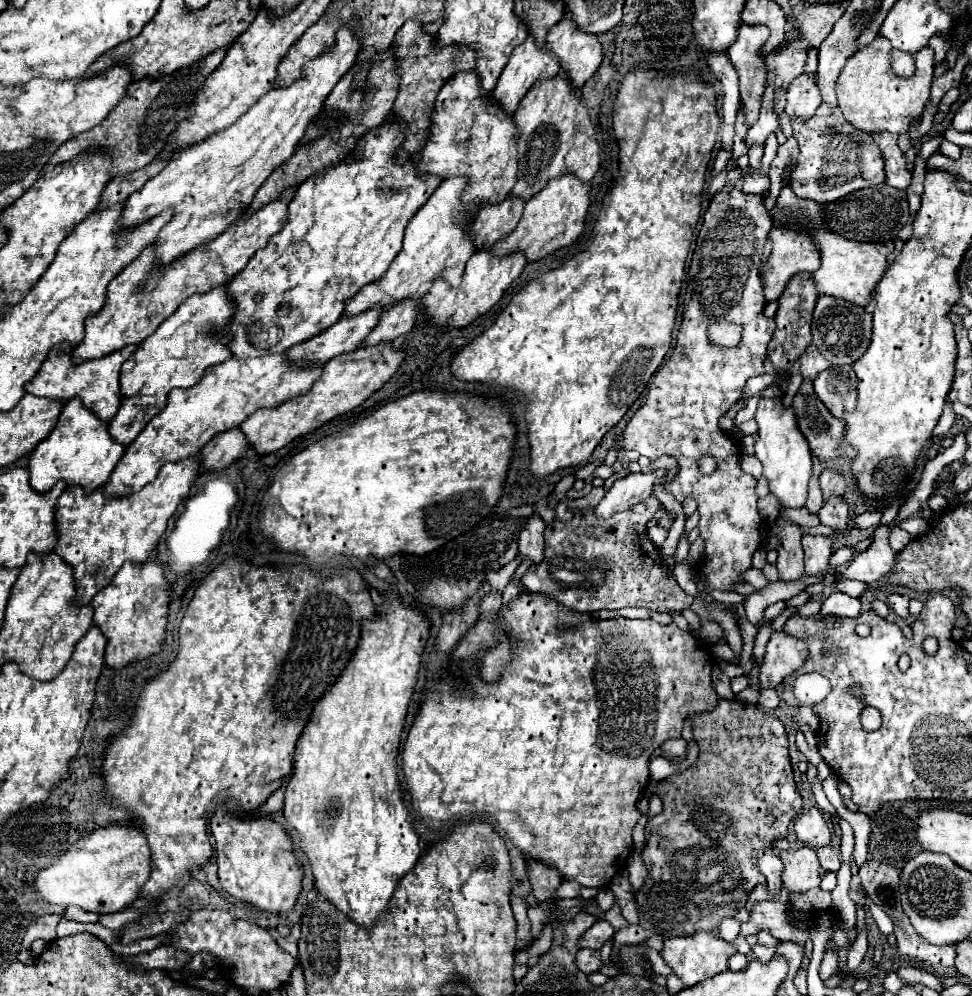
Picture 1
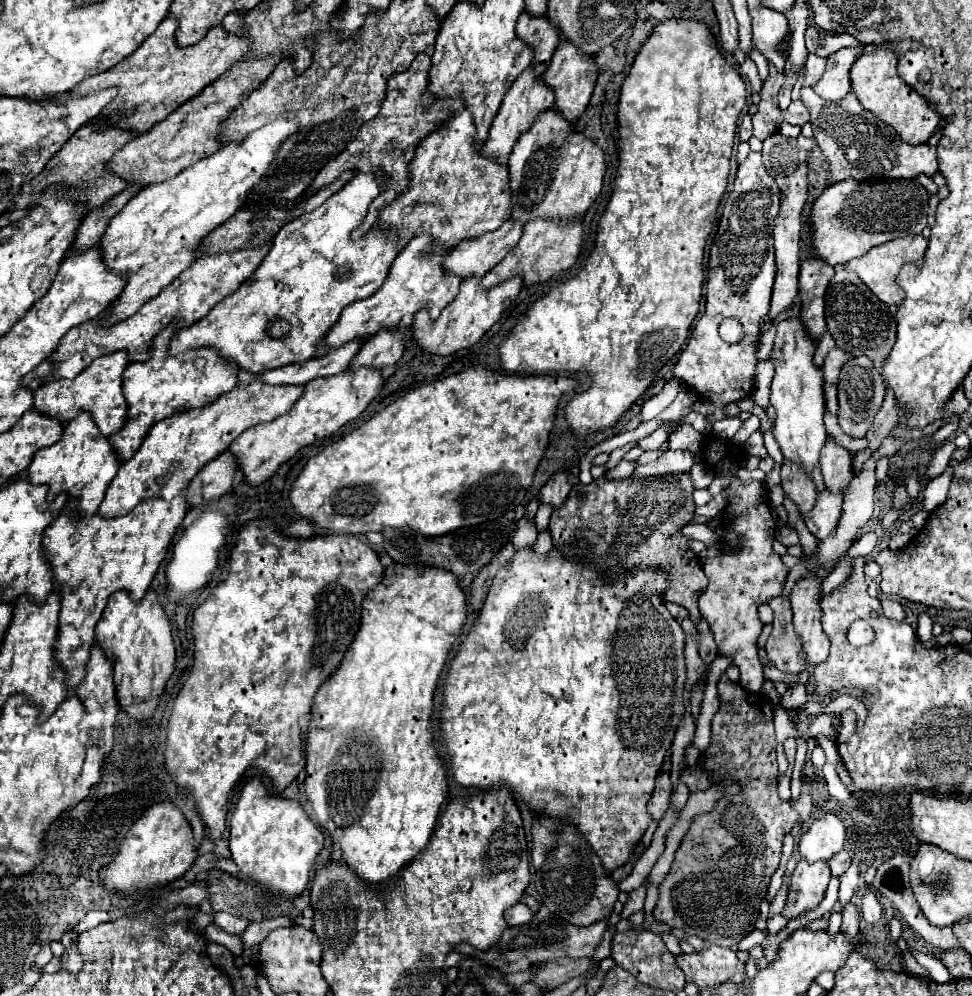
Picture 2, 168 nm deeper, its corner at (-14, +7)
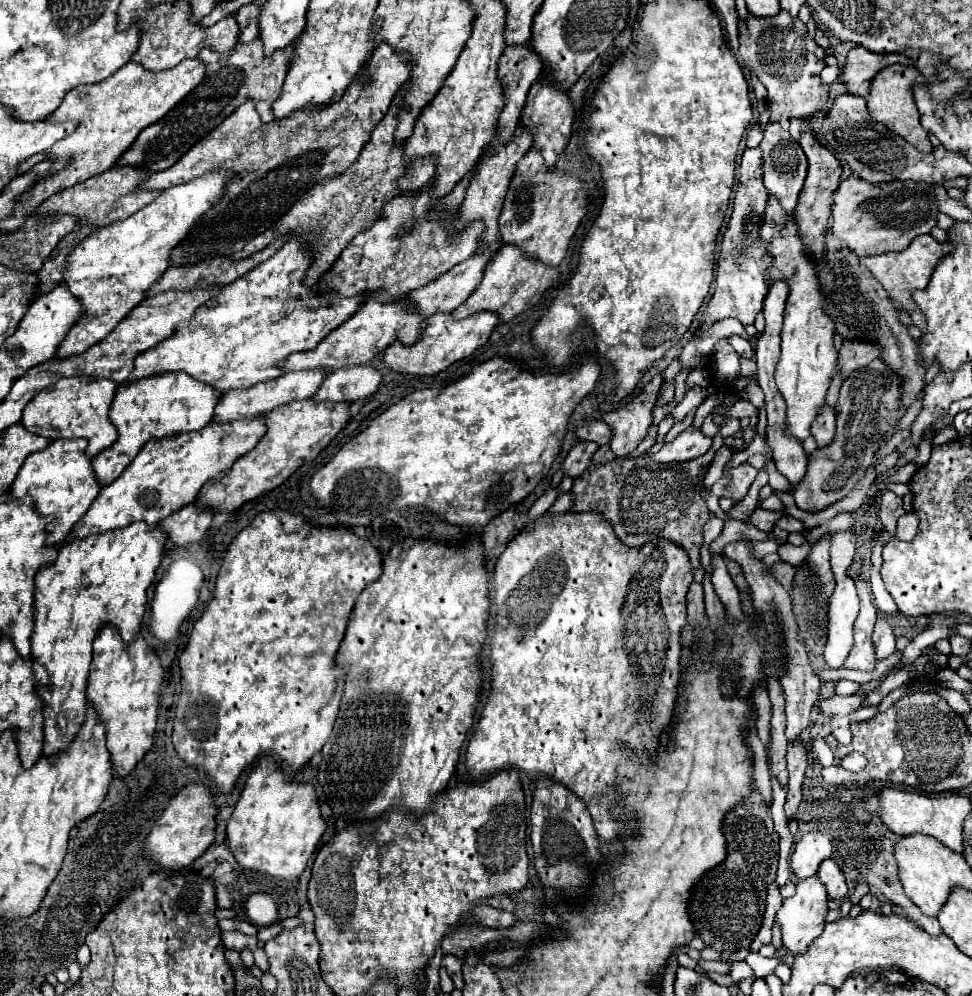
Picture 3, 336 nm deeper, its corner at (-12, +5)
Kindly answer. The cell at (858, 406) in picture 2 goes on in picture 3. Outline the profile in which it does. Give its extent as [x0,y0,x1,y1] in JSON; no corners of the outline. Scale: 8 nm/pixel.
[792,360,904,512]

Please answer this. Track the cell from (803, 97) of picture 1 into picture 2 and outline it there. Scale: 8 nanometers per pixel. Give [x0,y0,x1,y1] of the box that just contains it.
[814,48,864,100]

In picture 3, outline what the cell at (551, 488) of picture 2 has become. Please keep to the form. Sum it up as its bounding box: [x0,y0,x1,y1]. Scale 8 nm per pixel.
[562,442,598,476]

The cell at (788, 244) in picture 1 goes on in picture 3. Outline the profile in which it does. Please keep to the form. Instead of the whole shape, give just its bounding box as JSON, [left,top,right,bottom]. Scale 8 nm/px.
[830,178,936,256]

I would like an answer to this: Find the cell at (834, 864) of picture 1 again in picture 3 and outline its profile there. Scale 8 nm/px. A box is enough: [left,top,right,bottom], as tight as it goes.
[816,858,848,900]

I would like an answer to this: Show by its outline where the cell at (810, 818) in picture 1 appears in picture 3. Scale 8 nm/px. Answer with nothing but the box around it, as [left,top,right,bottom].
[790,832,832,878]

